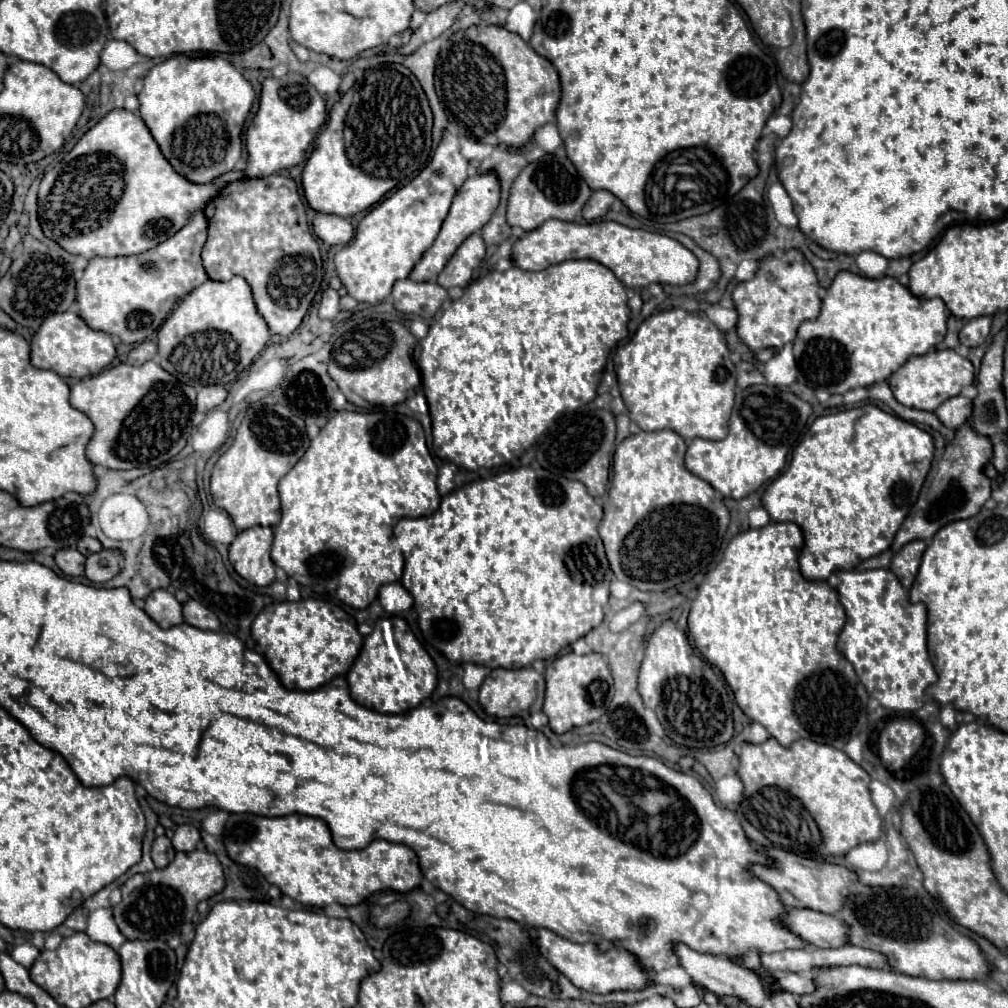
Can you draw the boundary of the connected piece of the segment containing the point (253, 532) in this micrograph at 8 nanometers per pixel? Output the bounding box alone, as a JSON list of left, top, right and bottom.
[229,527,275,587]

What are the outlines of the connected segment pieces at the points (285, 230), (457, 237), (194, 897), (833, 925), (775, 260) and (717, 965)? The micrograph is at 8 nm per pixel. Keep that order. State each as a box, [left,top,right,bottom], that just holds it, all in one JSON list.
[[201,175,323,337],[411,171,501,281],[113,849,225,941],[781,909,847,947],[733,249,821,351],[673,943,767,1007]]

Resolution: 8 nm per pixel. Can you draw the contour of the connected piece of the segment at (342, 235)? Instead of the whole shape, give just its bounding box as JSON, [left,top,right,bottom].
[313,213,353,245]

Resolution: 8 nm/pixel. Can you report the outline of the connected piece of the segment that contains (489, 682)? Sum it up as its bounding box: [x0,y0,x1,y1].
[479,667,545,719]

